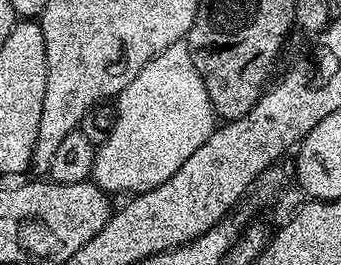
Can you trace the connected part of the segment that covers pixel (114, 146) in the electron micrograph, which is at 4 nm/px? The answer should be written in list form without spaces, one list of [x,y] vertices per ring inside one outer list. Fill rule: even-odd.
[[[185,42],[177,43],[176,45],[168,45],[168,49],[164,49],[164,53],[152,57],[152,61],[148,61],[148,65],[144,65],[144,69],[140,69],[140,73],[136,73],[136,77],[133,81],[131,81],[130,84],[128,84],[125,89],[117,95],[116,110],[118,113],[116,129],[112,129],[112,133],[109,137],[100,144],[94,157],[93,182],[98,184],[99,189],[107,193],[115,193],[114,191],[141,193],[148,189],[152,189],[156,185],[160,185],[164,181],[168,181],[180,169],[180,165],[184,165],[184,161],[188,161],[188,157],[192,157],[192,153],[196,153],[196,149],[200,149],[200,145],[204,145],[204,141],[210,139],[210,135],[216,126],[216,116],[214,113],[214,107],[210,104],[208,89],[204,89],[204,81],[196,69],[196,65],[192,61],[192,53]]]

